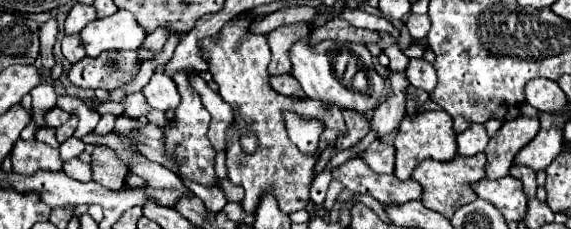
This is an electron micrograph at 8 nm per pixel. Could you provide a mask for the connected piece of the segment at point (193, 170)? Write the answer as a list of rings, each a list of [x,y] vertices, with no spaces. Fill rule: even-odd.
[[[177,72],[173,76],[179,94],[181,94],[181,104],[175,110],[175,118],[169,122],[169,126],[165,128],[165,154],[177,154],[177,158],[181,158],[181,170],[177,172],[177,176],[181,180],[191,180],[197,184],[203,184],[207,188],[215,186],[215,150],[211,146],[211,142],[207,140],[207,126],[209,126],[209,112],[203,108],[199,94],[189,86],[187,74],[185,72]]]

